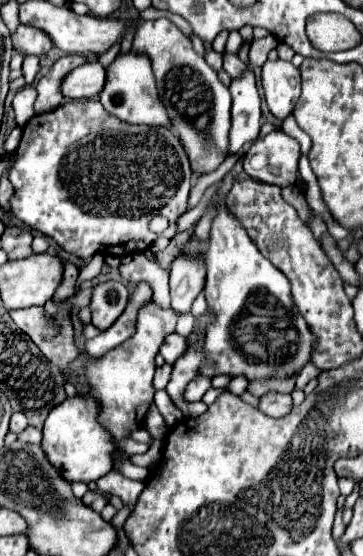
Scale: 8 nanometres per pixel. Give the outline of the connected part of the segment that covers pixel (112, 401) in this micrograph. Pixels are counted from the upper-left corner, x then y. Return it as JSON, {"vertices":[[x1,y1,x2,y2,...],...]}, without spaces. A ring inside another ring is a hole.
{"vertices":[[148,302,138,310,136,318,136,332,118,348,110,350,104,358,92,360,86,364,86,376,92,384,92,396,100,402,102,424,112,432,116,440,128,438,128,432,134,432,144,424,144,416,150,410,154,398,154,356,158,354,164,336,174,332,176,326,176,312,172,308,160,308,156,302]]}

